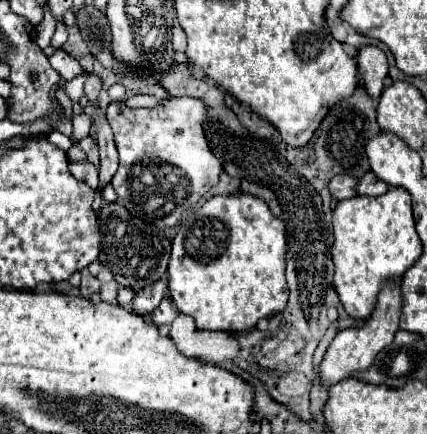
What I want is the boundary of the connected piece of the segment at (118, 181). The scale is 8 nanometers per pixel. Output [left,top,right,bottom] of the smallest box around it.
[106,97,222,229]

